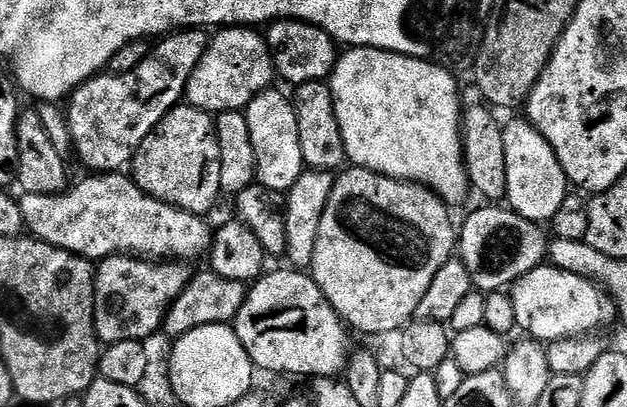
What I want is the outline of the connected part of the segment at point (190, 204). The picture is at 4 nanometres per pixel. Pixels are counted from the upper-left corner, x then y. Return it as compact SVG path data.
M178 105L152 132L155 139L143 144L159 145L159 149L147 155L147 165L141 165L143 157L134 157L139 167L147 167L143 183L151 189L151 195L157 193L161 202L171 203L191 214L209 216L221 196L221 151L219 139L215 136L215 119L208 112L190 105Z

